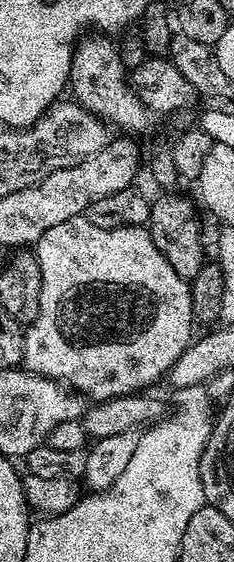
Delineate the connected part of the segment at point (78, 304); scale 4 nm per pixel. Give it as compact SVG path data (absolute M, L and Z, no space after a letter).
M86 216L73 220L65 220L65 224L57 224L54 228L42 234L33 250L41 270L42 290L40 294L39 312L24 331L25 356L24 367L35 374L60 382L71 390L91 399L92 401L105 401L121 395L146 391L159 377L161 379L168 373L178 357L191 345L191 325L195 322L195 302L191 299L192 283L182 278L173 270L172 264L158 251L151 239L151 234L143 226L117 227L112 230L95 227Z

